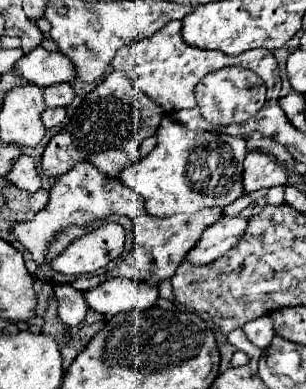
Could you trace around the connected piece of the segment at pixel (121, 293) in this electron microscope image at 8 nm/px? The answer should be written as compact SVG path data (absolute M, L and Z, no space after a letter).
M111 278L97 288L85 292L91 310L115 316L129 310L147 310L157 306L159 286L153 282L131 282L131 278Z

